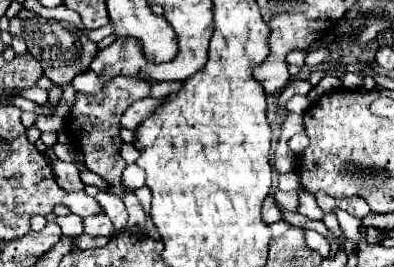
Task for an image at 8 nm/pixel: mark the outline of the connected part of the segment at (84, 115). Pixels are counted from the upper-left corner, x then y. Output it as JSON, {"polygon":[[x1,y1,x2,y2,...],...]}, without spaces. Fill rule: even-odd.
{"polygon":[[116,77,98,95,86,97,86,95,78,93,76,103,70,111,70,117,66,121,68,131,72,135,72,141,76,141,76,145,82,149,82,153,86,157,86,167,92,173,100,175,110,185,110,191,116,193,116,195,120,195,126,189,122,185,122,171,124,171,126,163,118,155,118,149,122,145,120,117,130,103,134,103,136,99,148,97,148,93,150,93,150,83,148,81,132,79,132,77]]}

